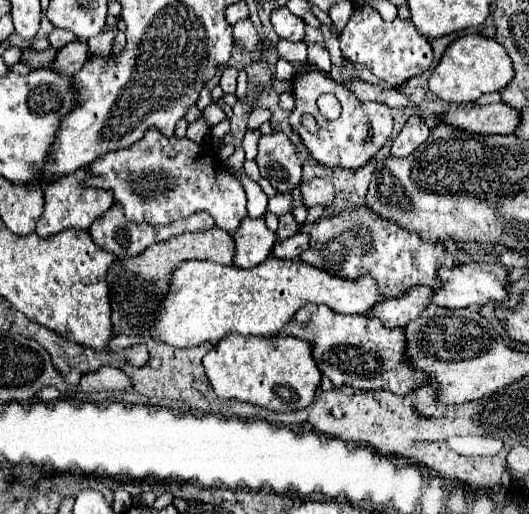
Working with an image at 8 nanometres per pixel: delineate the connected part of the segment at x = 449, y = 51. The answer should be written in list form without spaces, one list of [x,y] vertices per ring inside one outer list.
[[[464,35],[446,47],[440,63],[430,73],[430,91],[448,103],[470,103],[484,93],[502,91],[512,77],[512,59],[500,43],[482,35]]]

